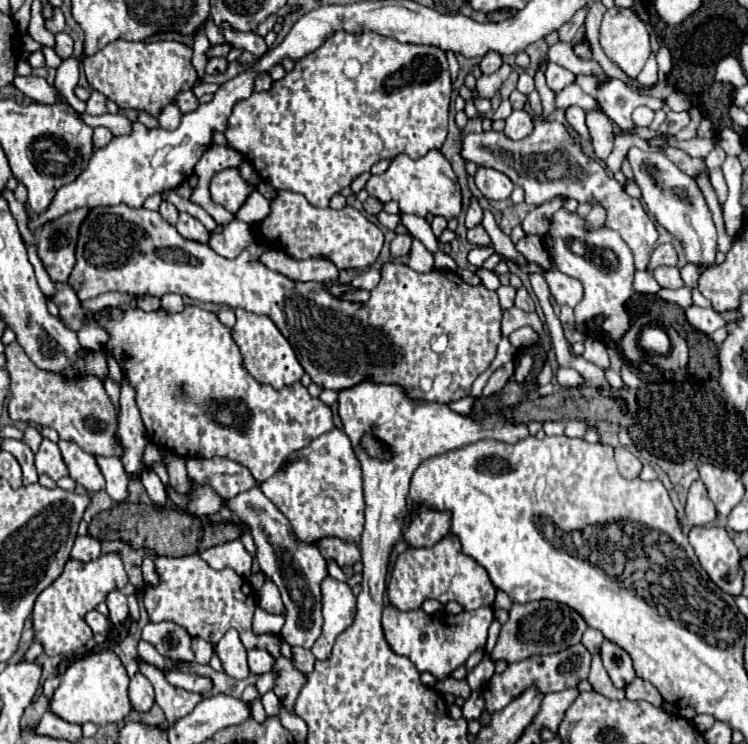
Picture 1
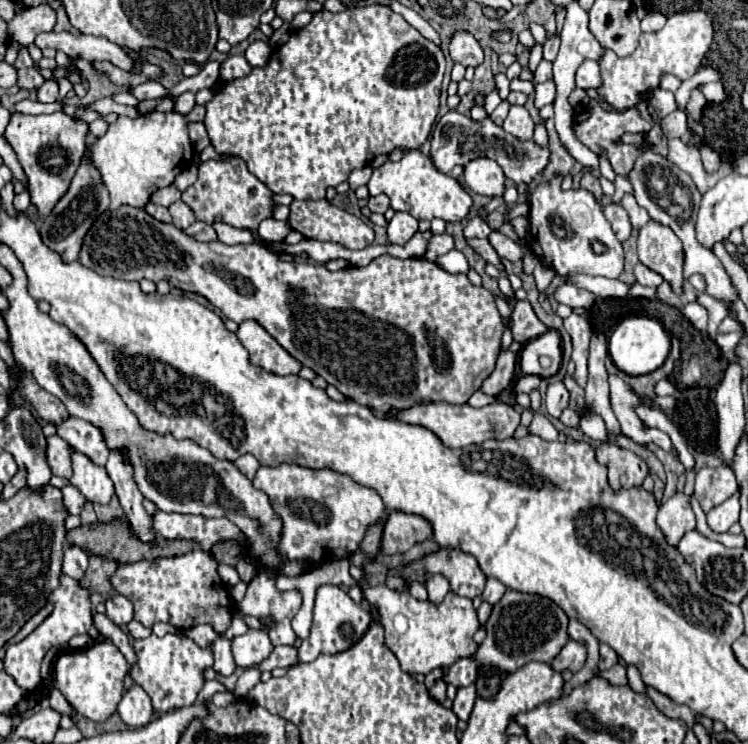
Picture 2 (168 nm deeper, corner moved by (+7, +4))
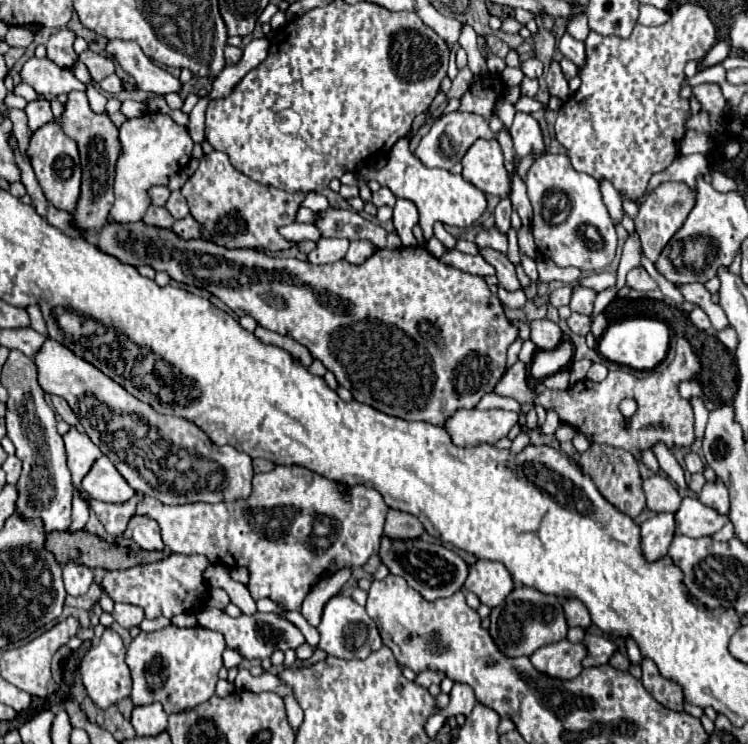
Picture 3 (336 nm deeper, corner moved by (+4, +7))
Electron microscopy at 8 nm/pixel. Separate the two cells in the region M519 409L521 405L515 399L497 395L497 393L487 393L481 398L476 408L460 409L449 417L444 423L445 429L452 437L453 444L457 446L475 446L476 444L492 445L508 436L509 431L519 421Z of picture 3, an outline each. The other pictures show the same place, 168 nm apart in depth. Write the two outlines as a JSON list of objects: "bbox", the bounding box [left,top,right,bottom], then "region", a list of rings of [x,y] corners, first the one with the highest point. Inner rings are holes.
[{"bbox":[476,392,521,412],"region":[[[492,392],[484,395],[484,397],[481,398],[481,402],[477,404],[476,408],[479,408],[479,410],[497,408],[519,412],[521,405],[515,399],[497,395],[497,393]]]},{"bbox":[444,409,518,446],"region":[[[460,409],[444,423],[445,429],[457,446],[492,445],[508,436],[518,423],[516,411],[503,409]]]}]

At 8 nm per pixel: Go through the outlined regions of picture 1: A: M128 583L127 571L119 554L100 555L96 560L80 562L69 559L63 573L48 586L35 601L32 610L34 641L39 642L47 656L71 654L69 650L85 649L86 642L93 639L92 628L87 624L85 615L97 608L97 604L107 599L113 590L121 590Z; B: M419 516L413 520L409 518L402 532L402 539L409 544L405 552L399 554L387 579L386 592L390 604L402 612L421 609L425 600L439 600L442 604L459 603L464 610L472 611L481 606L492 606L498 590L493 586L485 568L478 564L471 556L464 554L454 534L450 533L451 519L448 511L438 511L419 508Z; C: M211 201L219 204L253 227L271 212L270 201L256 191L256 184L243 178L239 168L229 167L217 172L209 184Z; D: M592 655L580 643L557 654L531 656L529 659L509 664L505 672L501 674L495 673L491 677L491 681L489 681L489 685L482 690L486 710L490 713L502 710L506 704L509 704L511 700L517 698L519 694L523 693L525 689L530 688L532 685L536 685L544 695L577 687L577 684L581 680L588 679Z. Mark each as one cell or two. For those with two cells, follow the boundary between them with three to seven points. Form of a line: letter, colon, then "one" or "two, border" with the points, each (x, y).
A: one
B: two, border (449, 533), (431, 546), (409, 547)
C: two, border (255, 191), (246, 199), (235, 216)
D: one

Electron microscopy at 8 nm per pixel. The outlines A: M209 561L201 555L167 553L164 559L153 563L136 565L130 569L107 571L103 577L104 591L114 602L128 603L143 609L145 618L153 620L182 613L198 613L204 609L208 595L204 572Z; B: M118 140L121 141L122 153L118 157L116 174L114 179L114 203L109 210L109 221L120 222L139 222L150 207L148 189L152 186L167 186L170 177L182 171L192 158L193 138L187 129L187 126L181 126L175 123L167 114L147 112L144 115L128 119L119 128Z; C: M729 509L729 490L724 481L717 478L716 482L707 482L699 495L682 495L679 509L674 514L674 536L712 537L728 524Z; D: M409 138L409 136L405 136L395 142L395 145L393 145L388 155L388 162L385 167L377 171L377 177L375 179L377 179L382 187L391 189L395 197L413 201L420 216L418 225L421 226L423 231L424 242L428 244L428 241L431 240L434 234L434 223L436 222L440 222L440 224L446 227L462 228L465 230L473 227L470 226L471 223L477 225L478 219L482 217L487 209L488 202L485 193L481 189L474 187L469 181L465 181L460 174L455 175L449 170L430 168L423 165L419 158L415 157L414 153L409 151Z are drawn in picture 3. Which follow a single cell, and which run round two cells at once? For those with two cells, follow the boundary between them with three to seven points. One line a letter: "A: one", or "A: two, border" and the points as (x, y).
A: one
B: one
C: two, border (697, 495), (704, 504), (719, 513), (727, 514)
D: one

